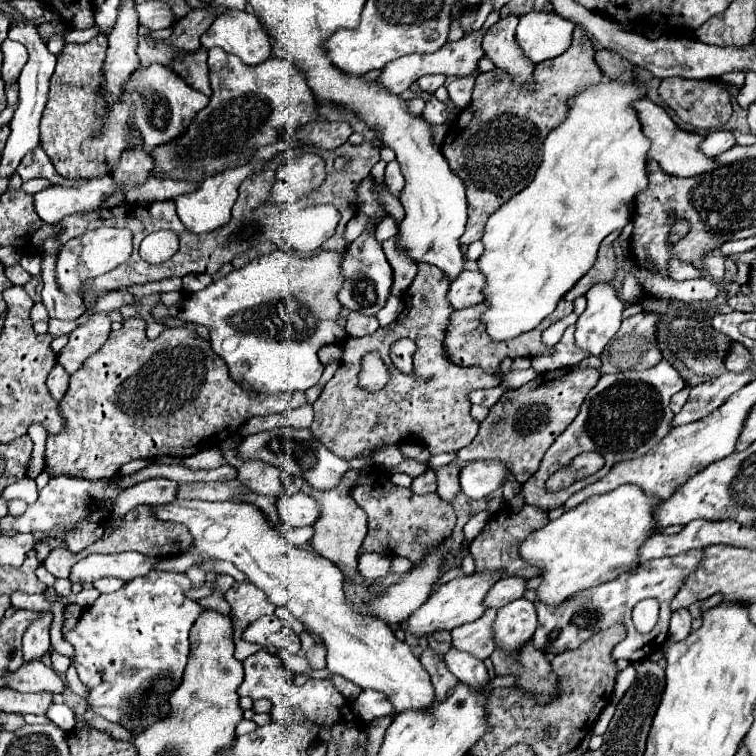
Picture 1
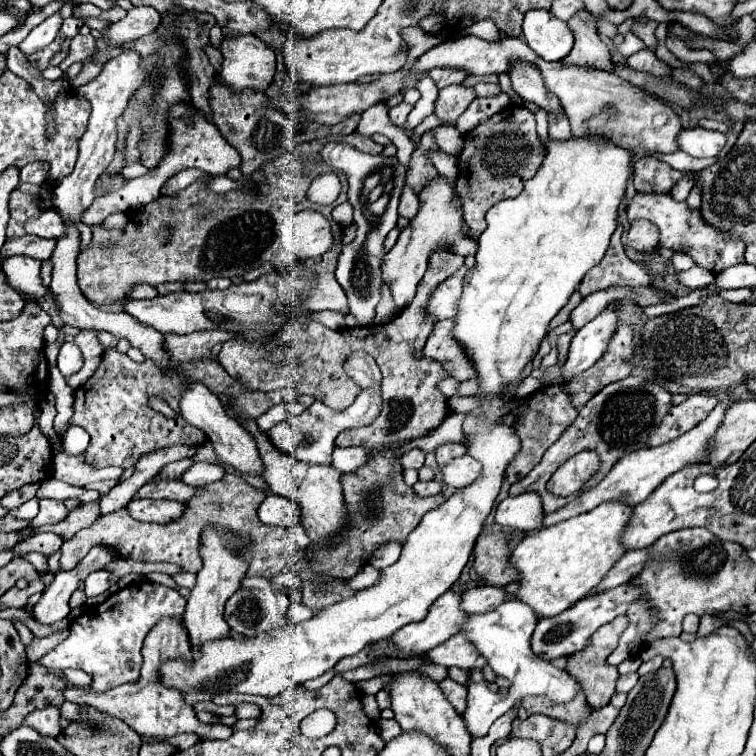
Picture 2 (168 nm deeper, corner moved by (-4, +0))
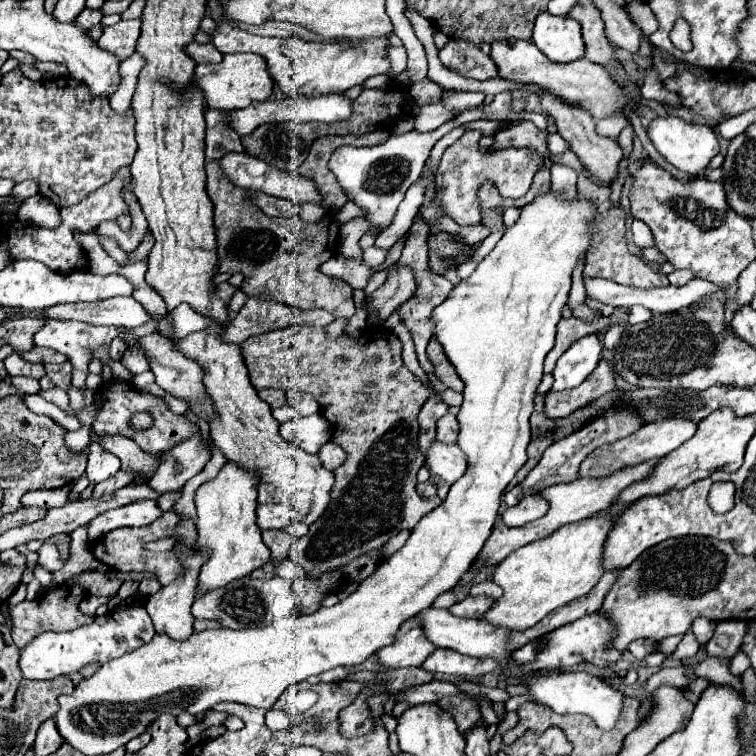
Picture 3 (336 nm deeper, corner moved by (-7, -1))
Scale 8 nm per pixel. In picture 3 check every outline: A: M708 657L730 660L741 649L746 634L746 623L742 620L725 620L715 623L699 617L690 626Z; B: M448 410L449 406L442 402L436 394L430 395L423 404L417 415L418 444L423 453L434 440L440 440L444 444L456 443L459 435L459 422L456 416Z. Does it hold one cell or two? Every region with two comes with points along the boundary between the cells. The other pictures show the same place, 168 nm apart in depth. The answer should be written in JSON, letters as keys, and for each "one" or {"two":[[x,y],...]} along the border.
{"A":{"two":[[716,623],[712,635],[702,648]]},"B":{"two":[[447,412],[435,422],[436,439]]}}

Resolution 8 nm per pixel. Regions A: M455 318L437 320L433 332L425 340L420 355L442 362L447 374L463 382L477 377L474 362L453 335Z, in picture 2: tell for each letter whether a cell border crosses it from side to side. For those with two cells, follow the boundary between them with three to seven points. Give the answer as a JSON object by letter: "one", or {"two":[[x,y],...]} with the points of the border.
{"A":"one"}

